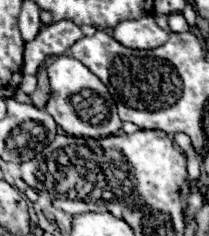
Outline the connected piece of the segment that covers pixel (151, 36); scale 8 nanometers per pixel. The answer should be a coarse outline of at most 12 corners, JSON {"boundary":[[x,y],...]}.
{"boundary":[[154,16],[124,20],[114,38],[126,48],[152,50],[168,40]]}

